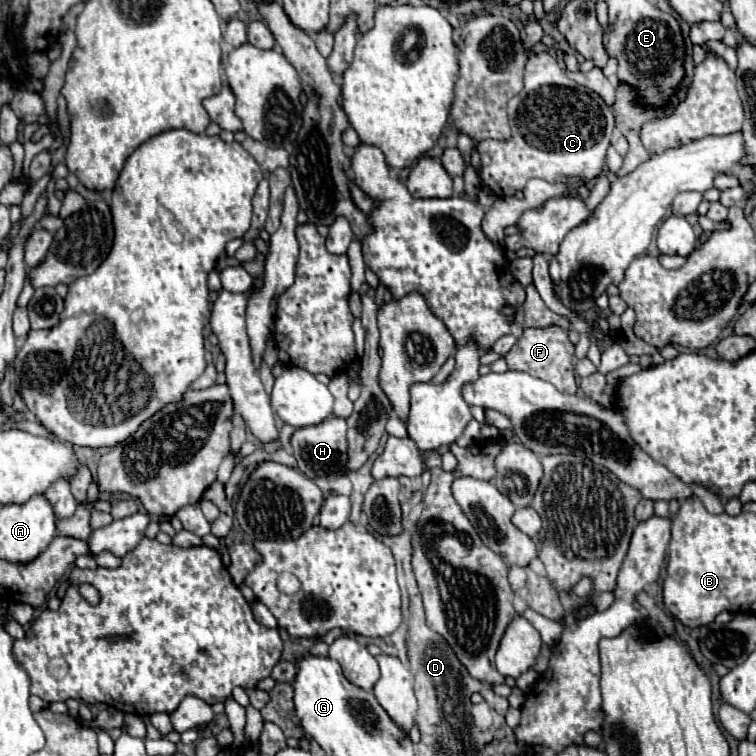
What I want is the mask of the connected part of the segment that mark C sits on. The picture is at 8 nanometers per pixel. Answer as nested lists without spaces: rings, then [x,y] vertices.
[[[540,52],[528,60],[524,88],[508,102],[508,120],[512,128],[510,140],[484,140],[478,144],[482,160],[478,178],[494,196],[514,196],[518,190],[524,190],[530,178],[542,178],[546,182],[586,182],[600,174],[614,130],[612,110],[596,92],[568,78],[552,54]]]

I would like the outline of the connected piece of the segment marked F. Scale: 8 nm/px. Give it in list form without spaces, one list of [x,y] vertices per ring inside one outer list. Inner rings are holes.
[[[558,326],[548,328],[526,328],[522,338],[514,344],[514,348],[504,358],[508,362],[510,370],[522,370],[530,376],[536,376],[540,380],[546,380],[554,384],[560,392],[572,394],[576,392],[574,382],[574,366],[572,366],[572,342],[566,331]]]

